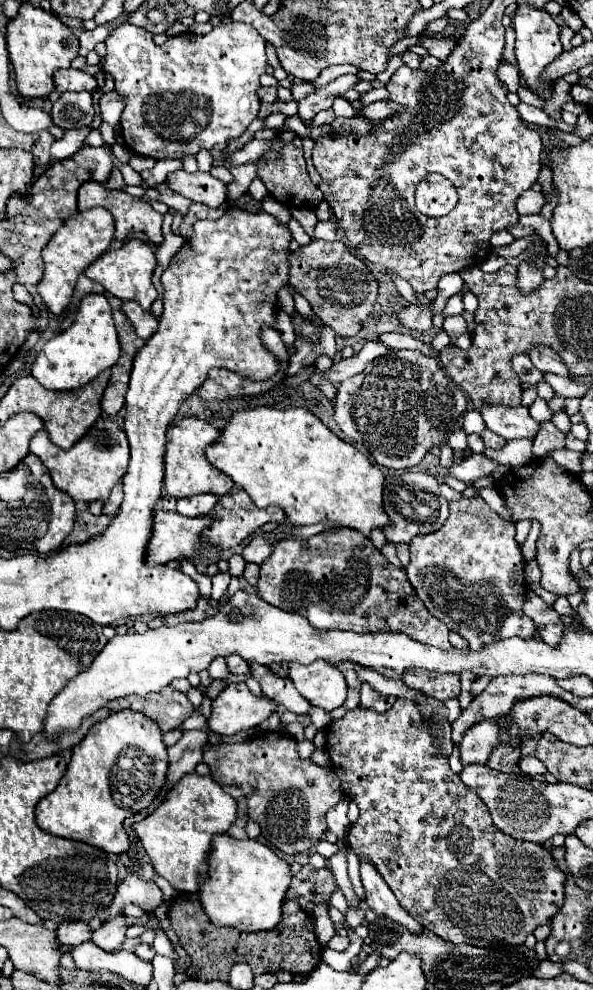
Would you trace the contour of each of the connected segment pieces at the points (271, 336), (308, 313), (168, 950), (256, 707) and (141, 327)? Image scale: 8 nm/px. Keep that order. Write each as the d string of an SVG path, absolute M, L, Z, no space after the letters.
M263 326L261 338L263 338L265 344L271 348L271 352L277 356L279 362L289 360L289 354L287 354L287 348L285 348L285 344L283 344L283 340L281 340L279 330L275 330L275 328L271 328L271 326Z
M295 292L294 293L294 302L295 302L295 308L298 313L300 313L303 317L309 318L310 320L313 320L314 322L317 322L319 326L323 324L317 316L315 316L314 312L311 310L311 306L301 294Z
M159 930L159 932L155 934L153 948L155 948L155 952L157 952L157 954L171 958L171 960L173 960L173 966L175 966L175 968L179 968L179 964L177 964L177 954L175 954L175 950L173 950L173 946L171 946L171 942L169 942L169 938L165 936L165 932L163 932L163 930Z
M245 682L227 684L227 688L219 692L211 704L209 728L217 734L231 736L259 726L275 710L275 702L255 696Z
M123 302L121 310L127 314L131 324L135 326L137 336L141 336L143 340L153 336L153 332L157 330L157 322L159 322L153 312L143 312L143 308L135 302Z

